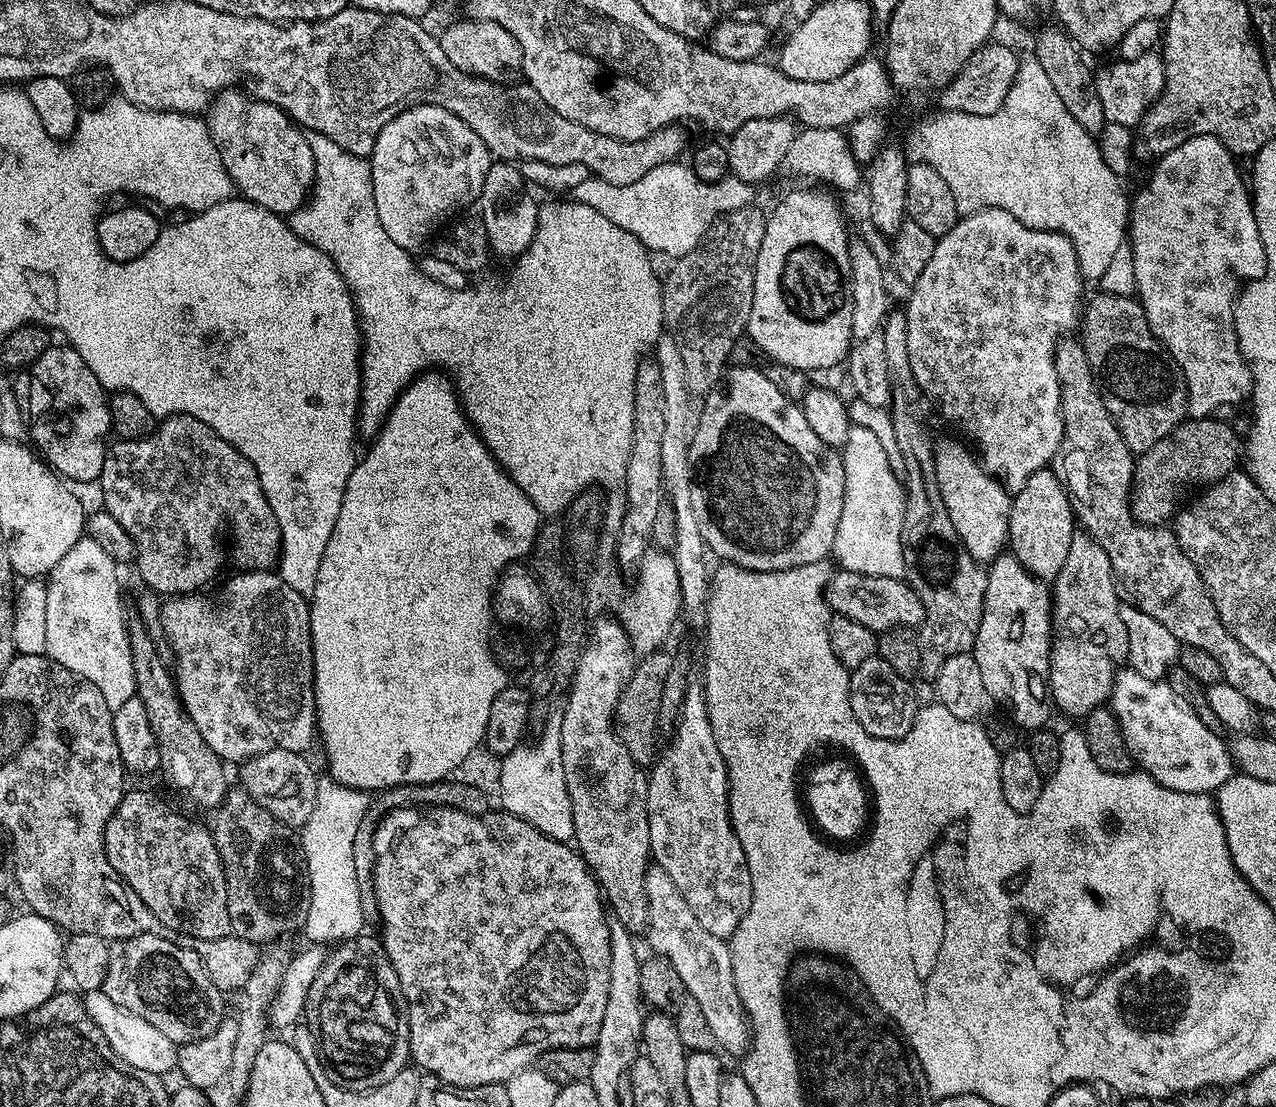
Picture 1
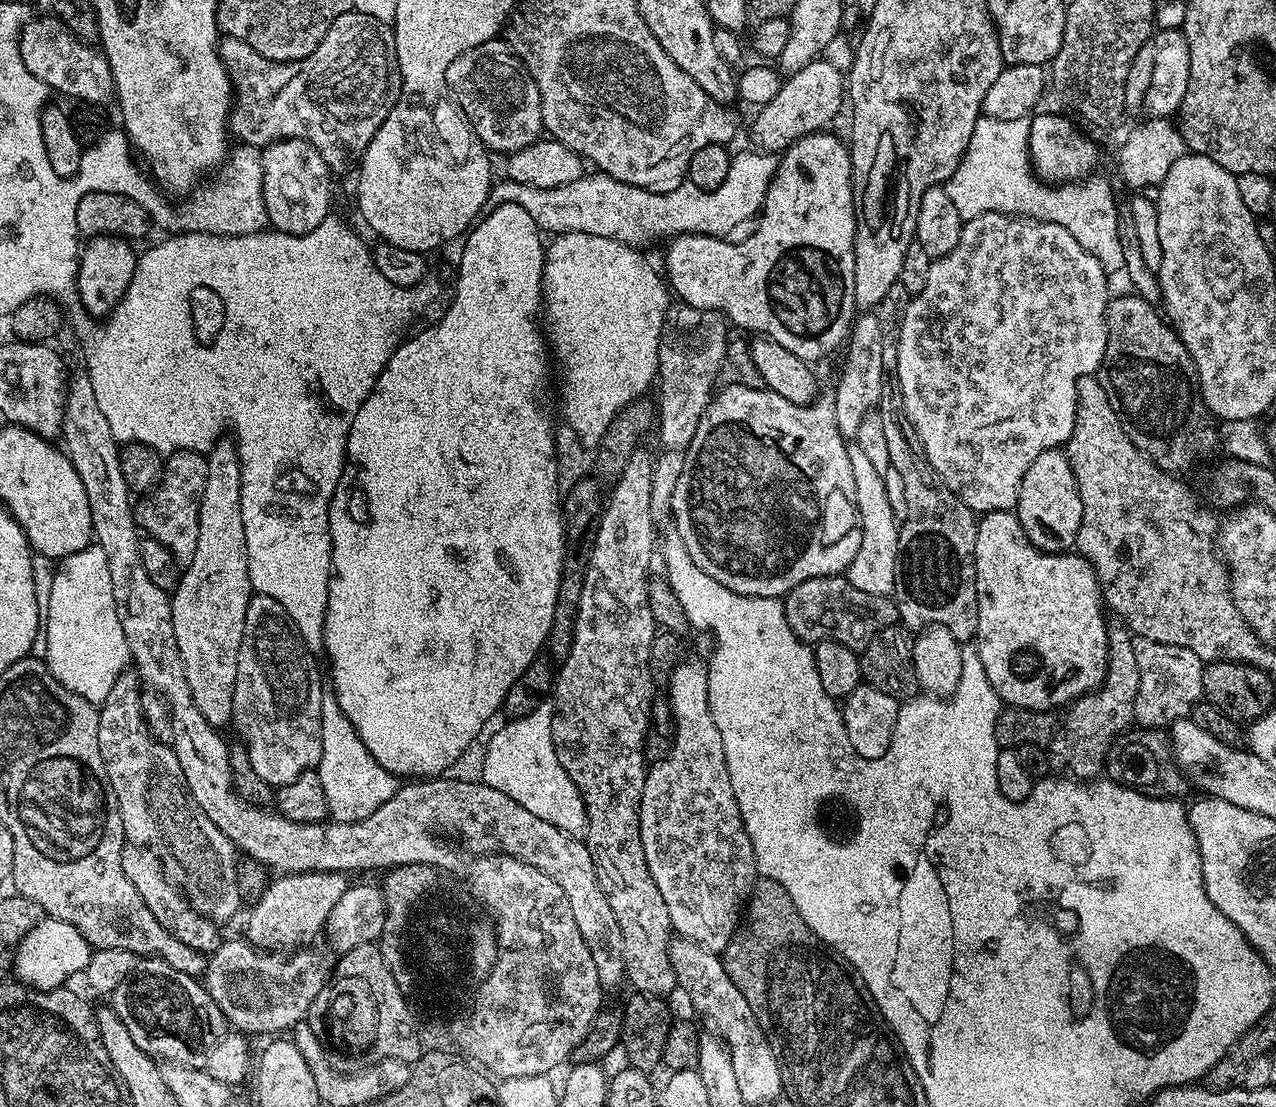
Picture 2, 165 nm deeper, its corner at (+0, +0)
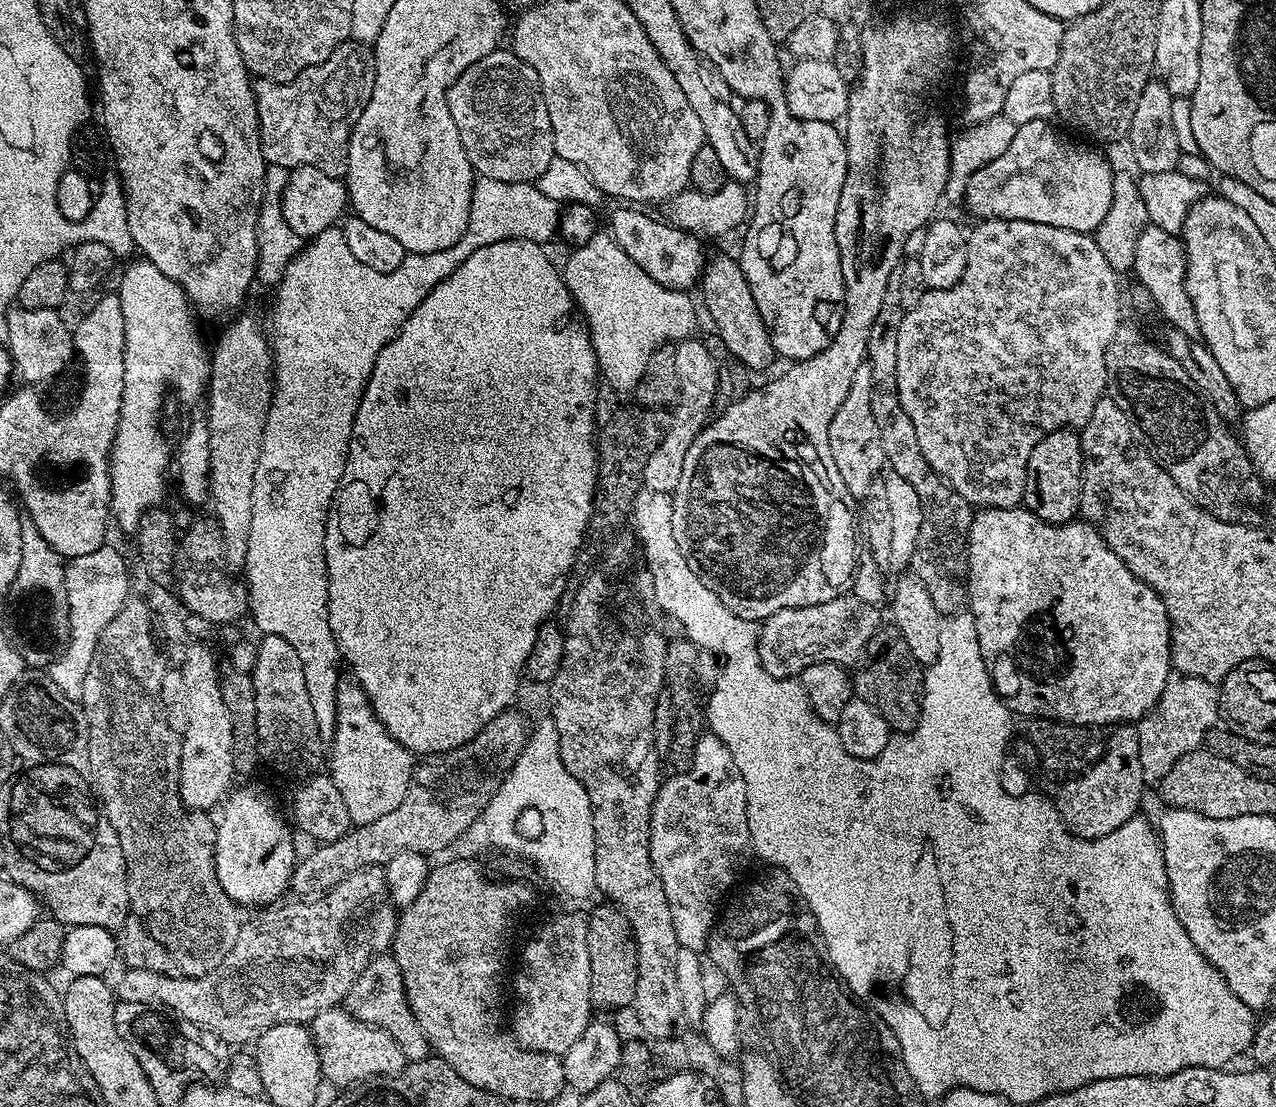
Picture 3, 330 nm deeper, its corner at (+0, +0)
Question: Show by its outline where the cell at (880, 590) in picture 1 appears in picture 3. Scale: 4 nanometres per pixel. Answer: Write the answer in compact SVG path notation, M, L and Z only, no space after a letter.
M851 594L839 596L830 602L822 602L818 606L778 610L759 625L756 649L760 664L766 670L766 674L770 674L776 680L790 680L799 677L801 670L814 662L855 665L863 657L864 647L870 642L870 638L874 638L876 631L882 627L880 611L877 605L862 602L857 596Z

